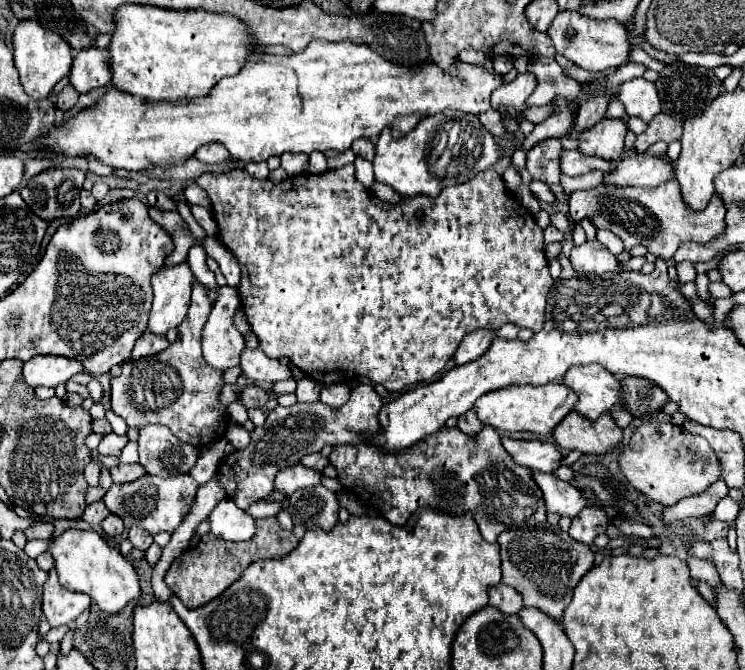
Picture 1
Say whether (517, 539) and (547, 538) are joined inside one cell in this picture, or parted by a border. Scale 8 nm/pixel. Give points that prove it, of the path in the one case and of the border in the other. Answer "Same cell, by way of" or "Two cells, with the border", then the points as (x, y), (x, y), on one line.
Same cell, by way of (532, 543)

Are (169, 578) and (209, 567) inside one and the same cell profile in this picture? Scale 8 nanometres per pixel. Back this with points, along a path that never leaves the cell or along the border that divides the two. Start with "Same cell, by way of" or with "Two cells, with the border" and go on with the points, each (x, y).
Same cell, by way of (192, 571)

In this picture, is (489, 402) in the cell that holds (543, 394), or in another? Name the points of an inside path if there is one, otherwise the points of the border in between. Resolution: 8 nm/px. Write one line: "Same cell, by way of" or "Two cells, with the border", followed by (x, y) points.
Same cell, by way of (516, 398)

